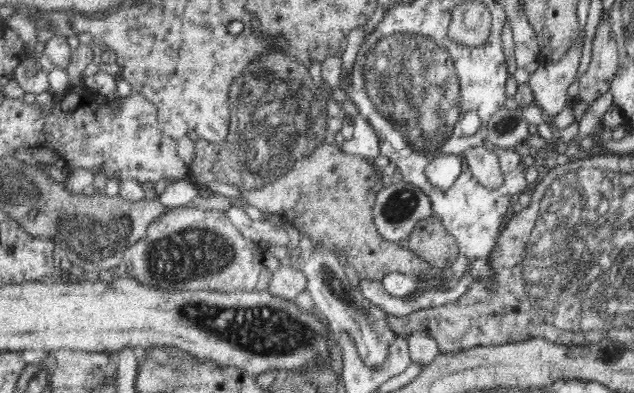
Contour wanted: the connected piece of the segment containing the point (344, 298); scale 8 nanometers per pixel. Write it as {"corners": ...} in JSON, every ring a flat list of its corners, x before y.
{"corners":[[315,244,308,260,300,264,313,305,312,312,321,311,333,332,351,334,351,340,355,340,357,352,361,360,367,364,368,369,380,368,389,353,389,343,393,341,395,333,386,323,387,314,369,302,359,288,355,288,349,282,337,256,331,249]]}

